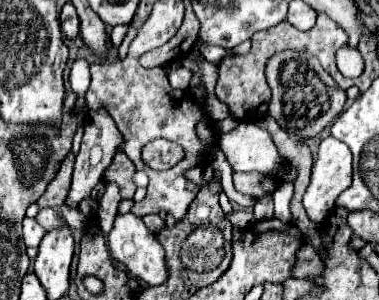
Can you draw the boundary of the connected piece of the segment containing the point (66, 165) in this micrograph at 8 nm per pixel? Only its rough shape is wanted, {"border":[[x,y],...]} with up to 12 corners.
{"border":[[75,154],[61,162],[55,180],[37,200],[41,208],[59,208],[69,196]]}

